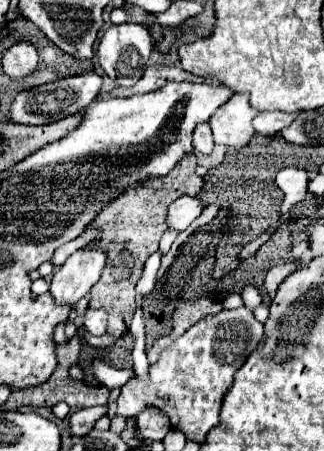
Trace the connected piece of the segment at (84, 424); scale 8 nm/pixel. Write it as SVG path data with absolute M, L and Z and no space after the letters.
M88 407L88 409L80 409L76 413L70 415L70 433L72 435L86 435L92 431L94 423L98 417L102 417L108 409L106 407Z

